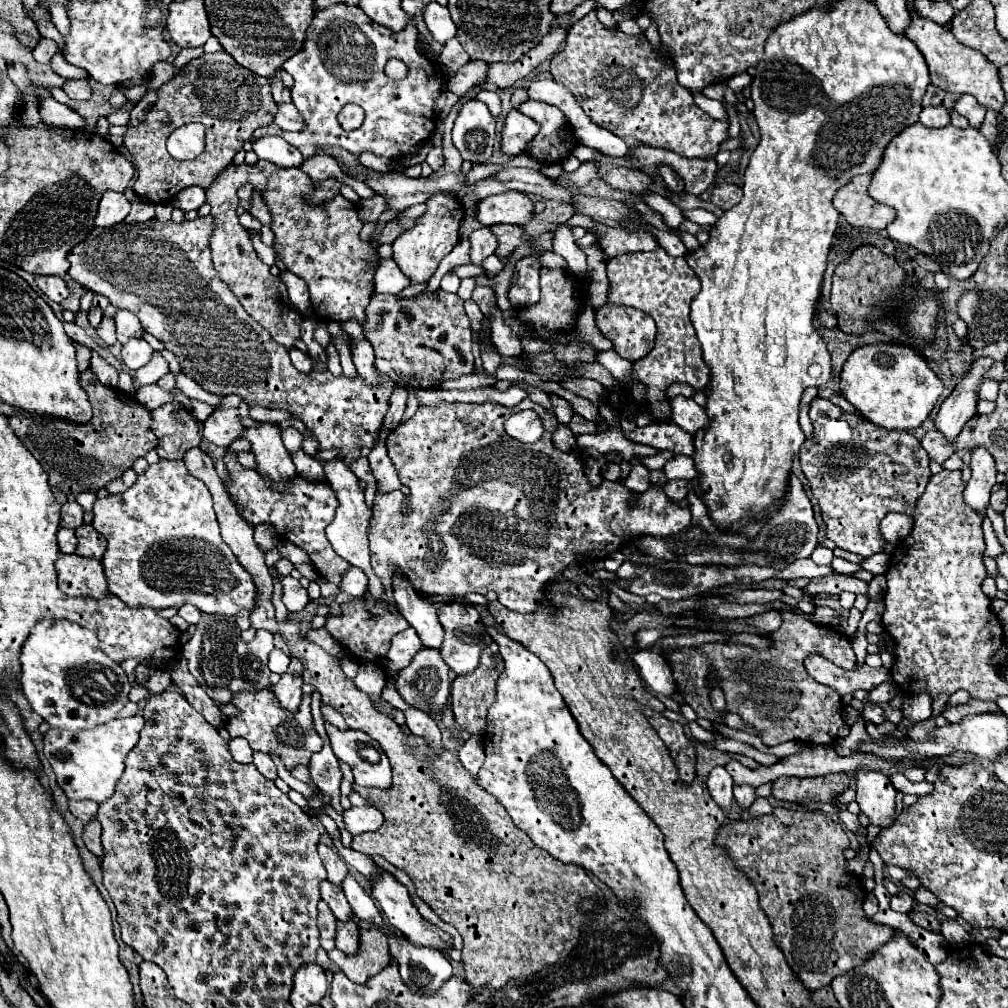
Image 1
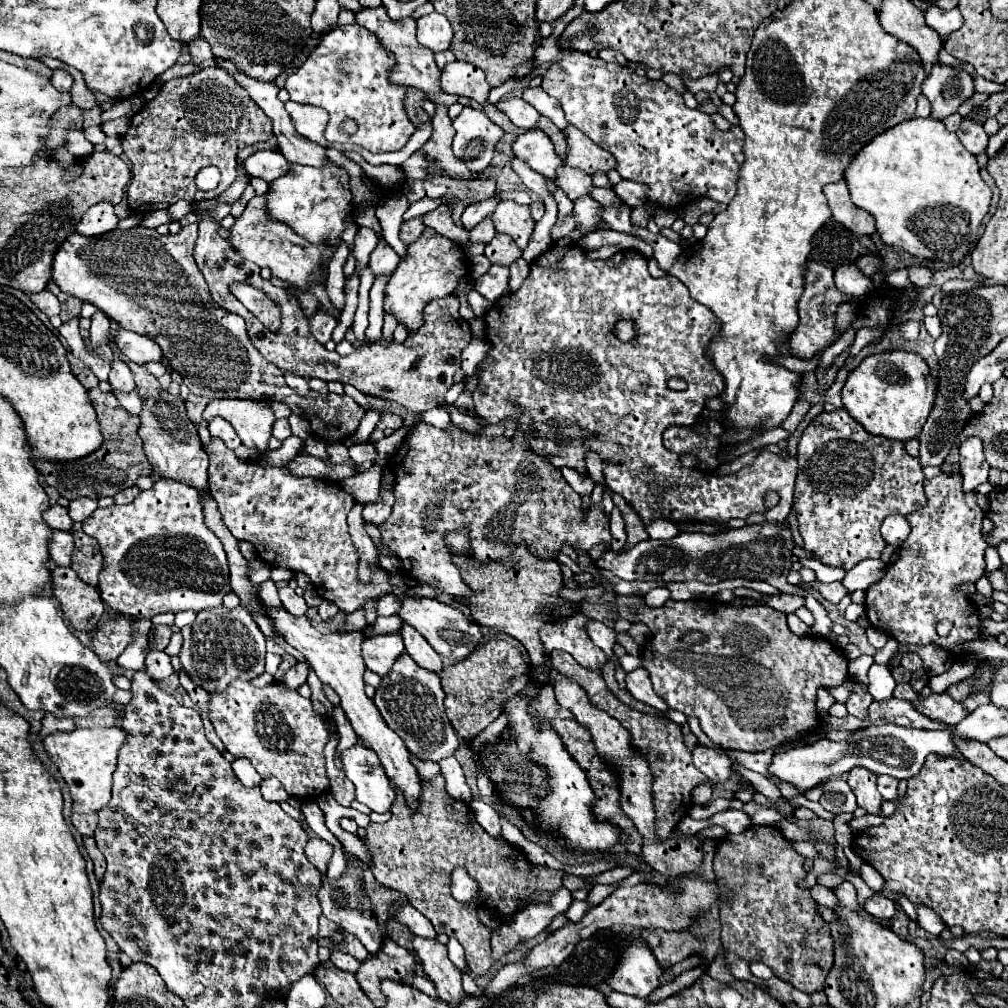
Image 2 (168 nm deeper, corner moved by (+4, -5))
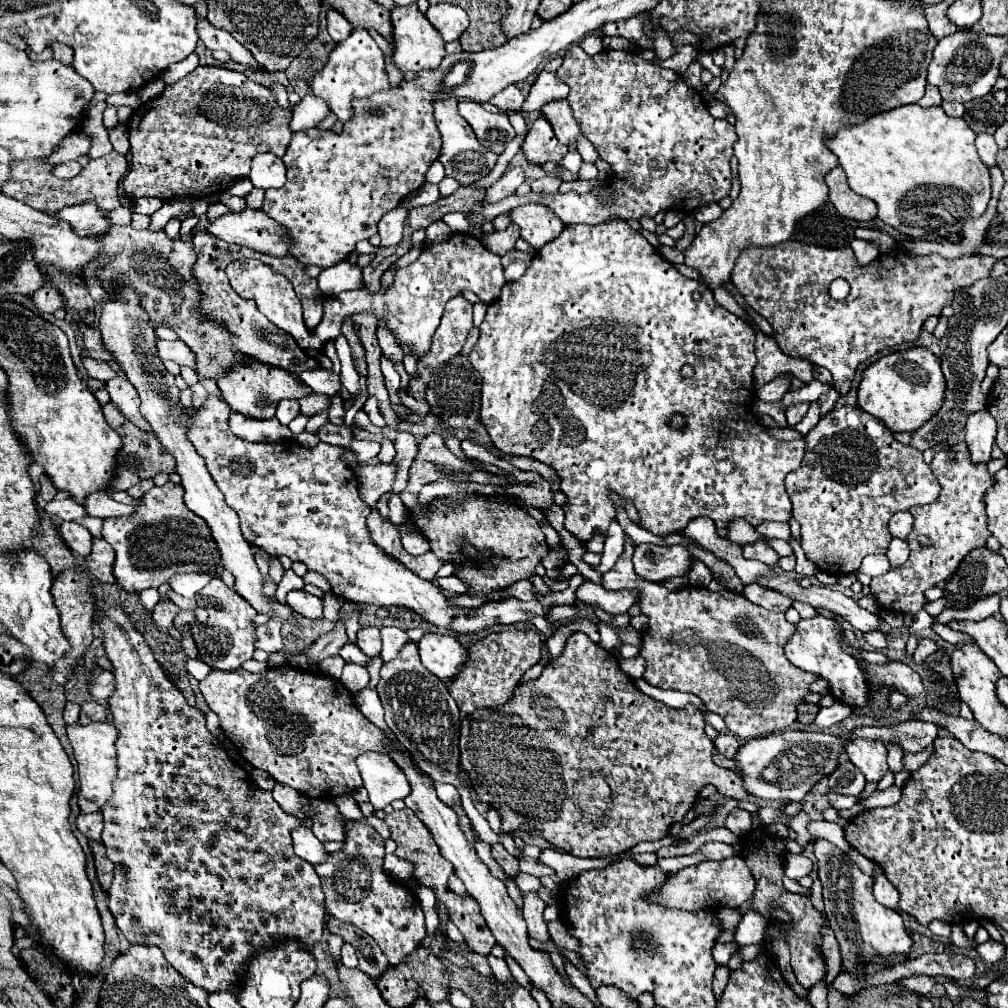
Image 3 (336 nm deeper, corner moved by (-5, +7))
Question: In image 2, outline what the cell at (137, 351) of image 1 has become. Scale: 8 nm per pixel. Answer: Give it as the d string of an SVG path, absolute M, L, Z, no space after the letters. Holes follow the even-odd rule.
M120 359L112 361L112 371L110 371L110 379L108 381L110 381L114 391L122 391L122 389L124 391L132 391L136 387L134 375L132 375L128 363L124 363Z

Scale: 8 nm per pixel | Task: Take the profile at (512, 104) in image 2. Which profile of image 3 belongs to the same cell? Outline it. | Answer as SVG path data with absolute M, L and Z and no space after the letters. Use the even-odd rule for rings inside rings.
M509 85L509 87L505 87L503 91L499 91L495 97L491 97L489 103L495 105L495 107L499 107L501 111L509 111L509 109L521 111L523 99L525 99L523 93L521 93L515 85Z

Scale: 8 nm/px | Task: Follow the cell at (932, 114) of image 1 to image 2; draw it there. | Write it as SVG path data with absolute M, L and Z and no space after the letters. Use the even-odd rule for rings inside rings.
M938 63L922 83L922 93L932 103L932 117L942 121L956 113L960 103L974 93L974 85L964 69Z

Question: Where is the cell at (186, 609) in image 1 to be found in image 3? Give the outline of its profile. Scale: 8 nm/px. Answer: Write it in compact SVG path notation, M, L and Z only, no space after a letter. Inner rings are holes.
M183 573L173 577L173 581L169 581L171 589L187 599L193 599L211 579L215 577L215 573Z

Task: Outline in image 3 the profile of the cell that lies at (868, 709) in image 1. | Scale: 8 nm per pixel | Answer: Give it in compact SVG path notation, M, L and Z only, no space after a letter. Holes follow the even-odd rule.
M811 617L811 619L801 619L797 623L797 631L785 645L785 657L799 669L809 671L829 683L829 693L841 701L847 703L853 709L863 709L867 707L867 683L865 683L865 673L859 667L859 663L841 649L839 643L839 621L837 619L827 619L827 617Z

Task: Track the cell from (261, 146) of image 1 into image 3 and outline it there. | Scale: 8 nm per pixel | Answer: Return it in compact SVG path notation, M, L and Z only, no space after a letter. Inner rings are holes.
M261 153L251 163L251 175L249 175L253 187L259 189L279 189L285 183L285 165L275 155Z

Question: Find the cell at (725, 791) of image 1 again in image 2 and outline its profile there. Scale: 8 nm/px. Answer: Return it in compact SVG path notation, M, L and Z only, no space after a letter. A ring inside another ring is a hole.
M698 745L692 755L694 755L696 769L700 769L712 785L718 785L718 783L724 783L730 779L732 769L730 769L730 761L726 755L720 755L702 745Z

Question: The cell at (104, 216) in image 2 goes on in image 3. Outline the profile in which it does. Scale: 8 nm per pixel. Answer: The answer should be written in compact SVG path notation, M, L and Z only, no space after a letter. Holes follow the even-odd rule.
M81 203L77 207L63 207L63 211L57 211L53 215L57 221L65 221L71 225L71 229L81 235L101 235L107 231L109 221L105 219L105 213L93 207L93 203Z

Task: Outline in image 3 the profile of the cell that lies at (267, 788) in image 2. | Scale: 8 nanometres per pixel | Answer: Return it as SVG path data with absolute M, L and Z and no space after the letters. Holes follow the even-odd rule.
M275 783L275 789L273 789L273 799L279 803L279 807L287 813L287 815L293 815L295 819L299 821L307 821L307 815L303 813L303 805L301 805L301 793L299 791L293 791L291 787L285 787L281 783Z

